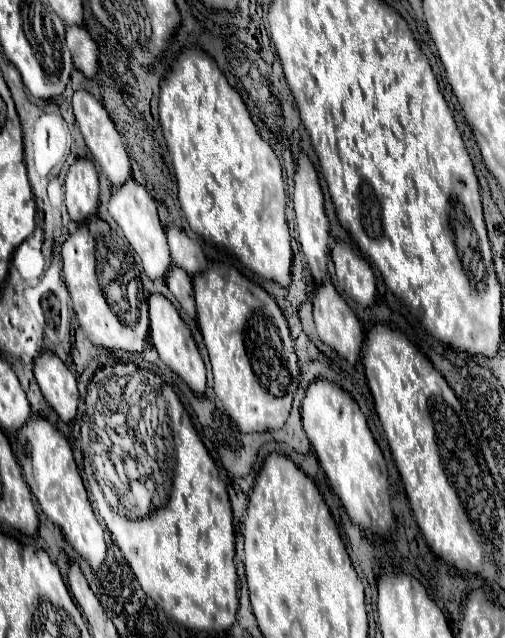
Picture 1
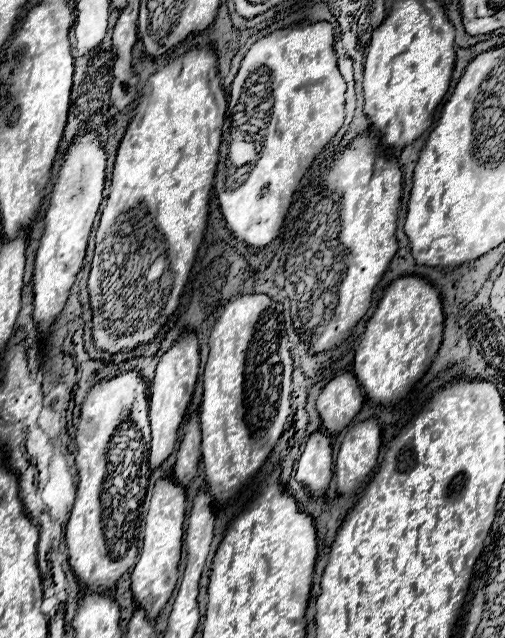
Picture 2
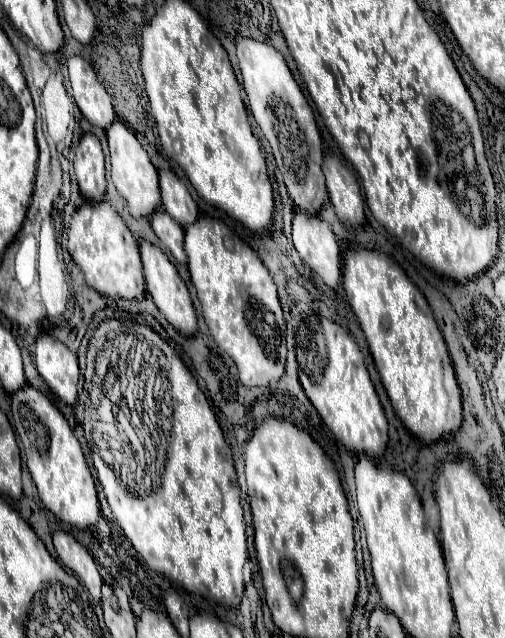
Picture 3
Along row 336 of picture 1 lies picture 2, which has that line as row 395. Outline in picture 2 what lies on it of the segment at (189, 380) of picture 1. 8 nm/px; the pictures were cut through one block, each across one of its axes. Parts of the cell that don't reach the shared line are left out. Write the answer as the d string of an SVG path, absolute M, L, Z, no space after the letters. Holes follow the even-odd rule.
M184 332L176 340L176 344L160 358L156 366L156 376L152 380L152 390L150 390L150 424L152 424L150 468L152 470L160 468L168 460L168 456L176 450L178 428L192 400L194 386L198 380L198 368L200 368L200 352L198 352L196 334L192 332Z

